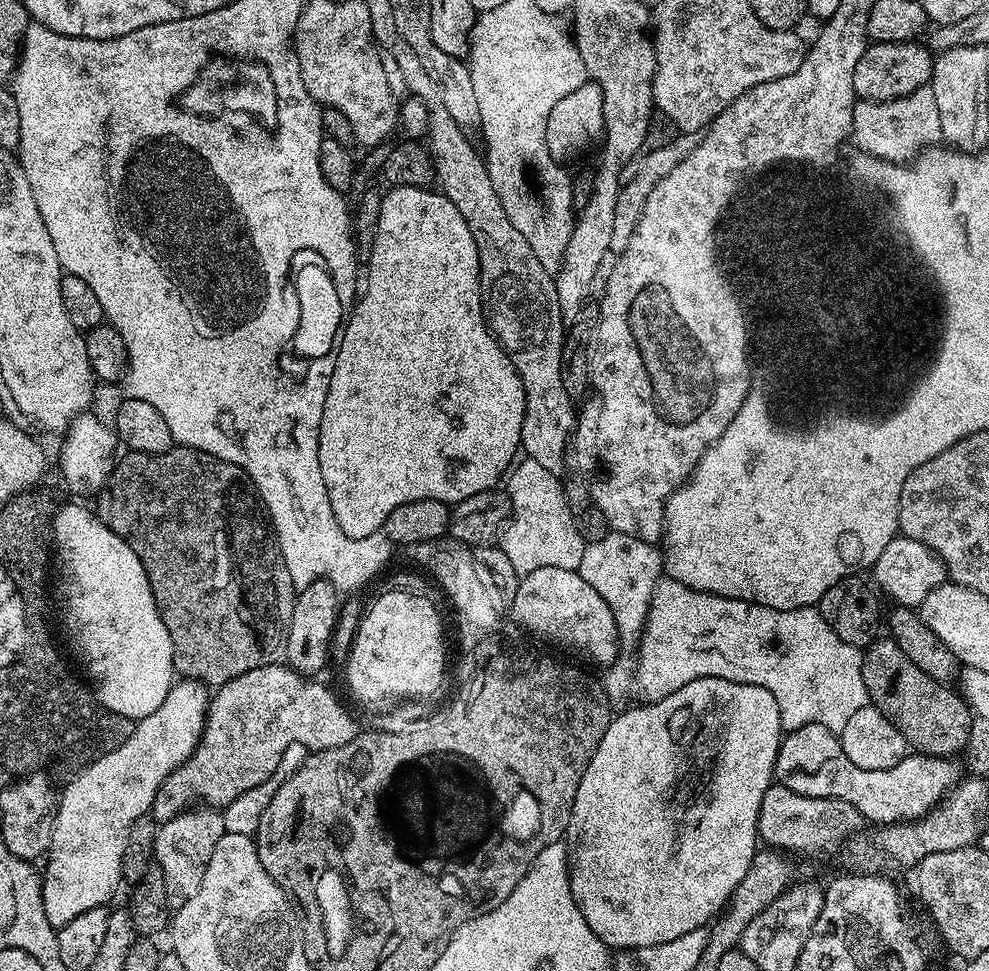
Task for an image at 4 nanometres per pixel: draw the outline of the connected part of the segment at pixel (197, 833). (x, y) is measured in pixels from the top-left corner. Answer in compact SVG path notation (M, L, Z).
M193 806L177 811L172 819L157 827L154 864L162 870L169 909L181 908L191 896L198 894L210 854L214 854L214 846L225 834L221 813L211 806Z

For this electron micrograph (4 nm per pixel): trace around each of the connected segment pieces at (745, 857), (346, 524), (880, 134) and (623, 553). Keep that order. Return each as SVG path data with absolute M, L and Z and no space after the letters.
M707 676L682 686L682 690L674 690L674 694L666 698L641 705L641 708L626 709L621 716L620 713L613 715L606 734L602 734L602 742L598 742L598 750L594 750L582 774L582 782L578 782L566 833L566 844L570 849L568 877L572 883L572 893L590 930L594 930L594 934L598 934L603 944L612 950L670 942L690 930L705 927L729 903L732 891L736 889L738 882L742 882L742 878L746 878L746 870L750 870L750 862L758 851L758 814L766 790L774 783L776 759L782 739L778 702L774 694L770 694L770 690L762 686Z
M393 187L391 191L389 196L387 193L382 199L376 240L371 246L372 256L366 262L368 285L365 288L363 285L340 333L342 346L338 350L334 374L330 374L330 386L326 394L326 406L322 410L322 426L318 438L318 466L322 466L322 482L326 482L326 494L330 498L334 518L350 538L366 538L381 531L386 518L390 518L390 510L398 510L398 506L406 502L440 500L443 504L455 506L471 495L495 489L505 479L521 451L524 387L518 370L504 353L504 347L492 335L492 329L488 327L484 315L484 304L480 301L478 246L474 246L474 234L470 234L466 218L458 214L458 206L454 206L454 202L450 202L439 191L398 187Z
M931 86L915 88L897 100L857 99L852 115L851 139L864 152L880 160L908 160L941 139L938 102Z
M610 532L598 542L587 543L576 571L594 587L614 614L621 641L635 641L643 631L654 586L663 573L663 553L656 544Z

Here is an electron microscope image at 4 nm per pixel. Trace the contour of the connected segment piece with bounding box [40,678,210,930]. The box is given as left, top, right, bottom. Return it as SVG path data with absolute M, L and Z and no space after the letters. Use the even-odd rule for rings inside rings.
M184 678L173 683L162 706L158 706L154 714L135 721L130 738L126 738L122 746L106 754L103 760L95 760L87 768L79 769L78 774L71 777L72 784L66 785L64 792L62 788L56 805L48 865L42 868L44 881L40 890L44 899L44 913L46 918L50 918L53 928L59 930L66 926L66 922L78 918L78 914L86 914L86 910L105 907L109 903L107 900L115 894L116 887L121 887L120 871L122 850L126 850L126 834L130 834L132 823L151 809L166 777L178 766L182 766L182 762L186 762L198 746L200 735L204 733L209 703L209 689L200 681Z

